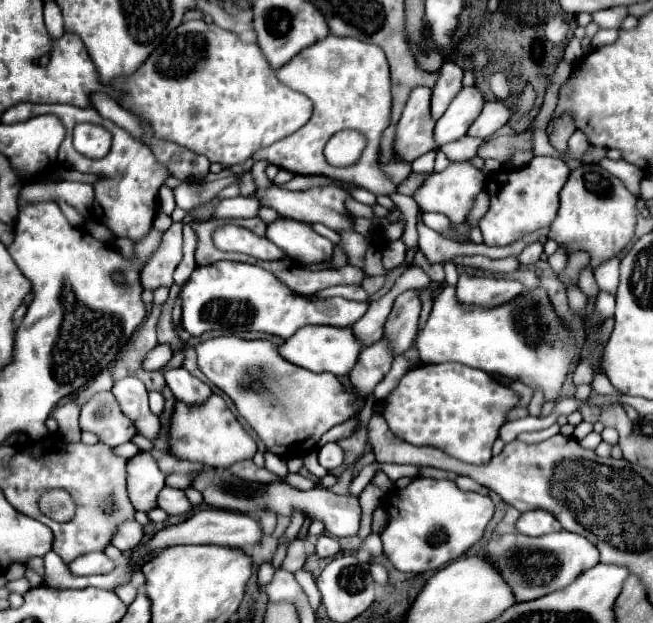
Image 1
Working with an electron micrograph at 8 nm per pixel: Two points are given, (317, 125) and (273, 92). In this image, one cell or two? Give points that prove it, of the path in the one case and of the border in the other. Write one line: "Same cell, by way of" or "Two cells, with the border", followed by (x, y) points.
Two cells, with the border (287, 137), (291, 133), (298, 131), (307, 123), (308, 118), (311, 118), (312, 101), (306, 95), (284, 86), (277, 79), (276, 70)

